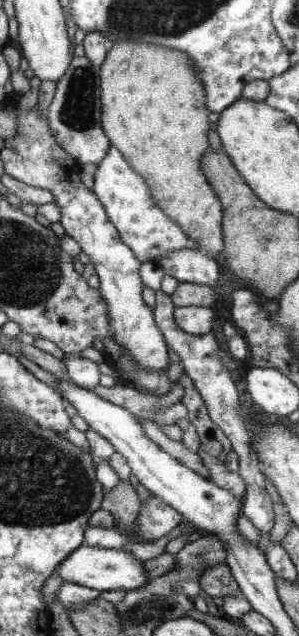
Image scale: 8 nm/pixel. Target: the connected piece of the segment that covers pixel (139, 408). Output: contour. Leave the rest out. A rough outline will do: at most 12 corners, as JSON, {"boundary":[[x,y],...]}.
{"boundary":[[178,383],[167,394],[142,395],[122,385],[90,392],[126,408],[135,417],[152,420],[156,409],[178,403]]}

